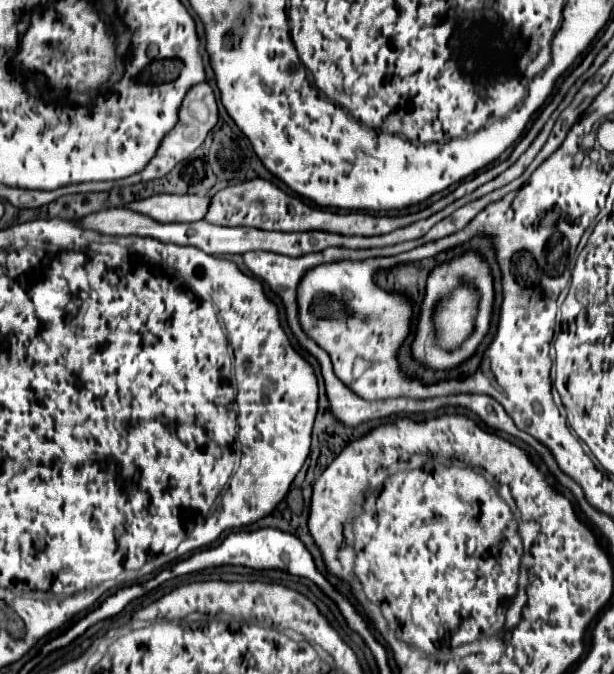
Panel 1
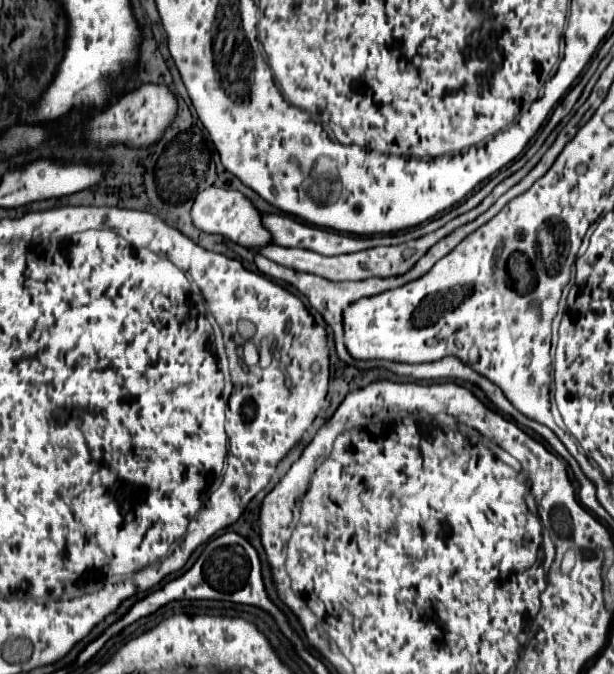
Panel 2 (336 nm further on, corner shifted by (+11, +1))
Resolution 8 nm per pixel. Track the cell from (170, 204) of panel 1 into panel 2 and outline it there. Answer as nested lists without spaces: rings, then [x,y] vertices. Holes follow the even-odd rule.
[[[209,187],[203,193],[197,195],[193,203],[193,223],[205,231],[205,233],[217,233],[233,243],[245,247],[245,249],[263,249],[265,245],[273,245],[271,233],[261,223],[261,213],[255,209],[255,205],[239,191],[221,189],[221,187]]]

